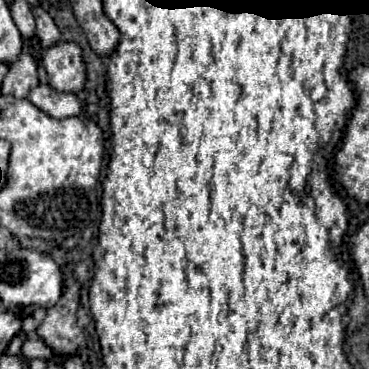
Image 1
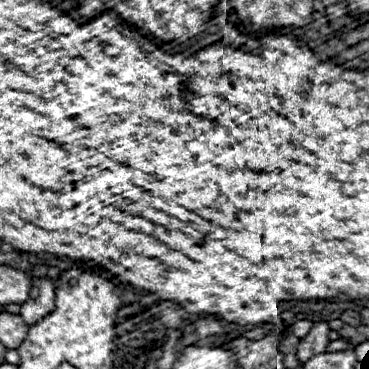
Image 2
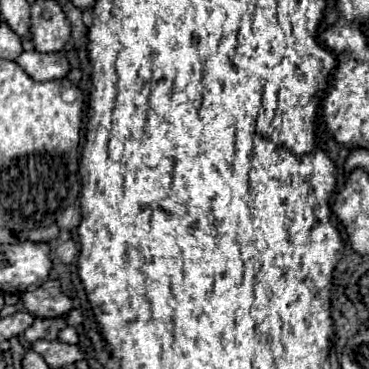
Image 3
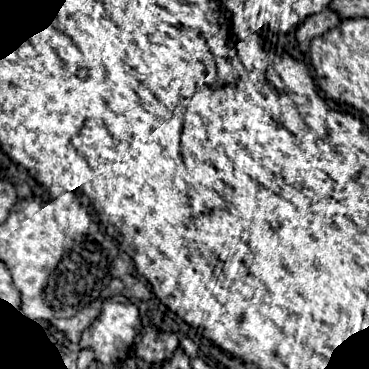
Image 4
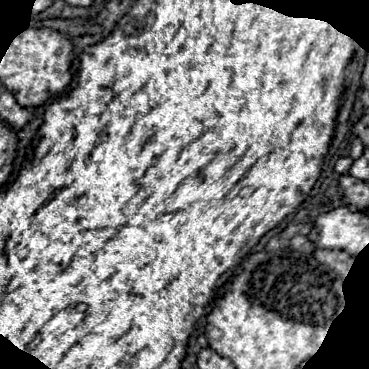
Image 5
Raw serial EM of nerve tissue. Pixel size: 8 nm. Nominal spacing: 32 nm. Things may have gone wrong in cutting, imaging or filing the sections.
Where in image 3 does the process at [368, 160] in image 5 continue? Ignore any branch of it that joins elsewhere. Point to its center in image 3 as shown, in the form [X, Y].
[45, 329]

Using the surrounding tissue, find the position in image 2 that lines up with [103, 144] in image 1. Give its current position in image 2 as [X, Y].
[85, 269]

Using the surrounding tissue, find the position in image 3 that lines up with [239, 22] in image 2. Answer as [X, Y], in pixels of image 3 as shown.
[337, 192]

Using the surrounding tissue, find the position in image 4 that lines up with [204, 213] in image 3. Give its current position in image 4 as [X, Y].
[225, 191]

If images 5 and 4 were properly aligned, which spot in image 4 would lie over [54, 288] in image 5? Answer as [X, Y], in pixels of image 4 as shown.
[110, 58]

